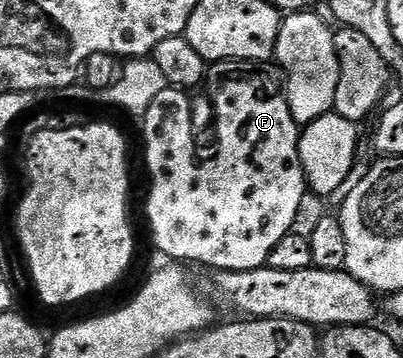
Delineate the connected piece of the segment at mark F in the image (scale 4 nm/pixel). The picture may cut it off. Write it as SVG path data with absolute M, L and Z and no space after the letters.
M233 60L230 62L214 62L207 67L206 74L209 79L220 78L212 86L212 98L216 101L216 143L213 146L199 146L198 143L192 139L192 102L187 98L185 91L180 88L165 88L162 92L158 92L158 96L154 99L154 104L150 104L150 108L145 112L142 125L144 125L144 158L148 161L148 174L152 177L152 195L148 198L148 226L152 229L152 238L156 241L156 246L165 254L165 259L175 260L180 264L189 264L188 262L201 262L204 266L209 266L212 272L219 272L222 270L258 270L261 269L267 263L269 256L274 252L274 248L283 238L292 233L292 225L294 224L294 216L298 213L298 204L302 204L305 194L309 193L308 181L304 179L304 169L300 163L300 135L302 133L301 127L294 120L292 115L292 109L288 103L288 96L285 87L282 85L281 79L271 74L270 71L264 70L268 68L261 68L255 62L242 62L239 60Z

